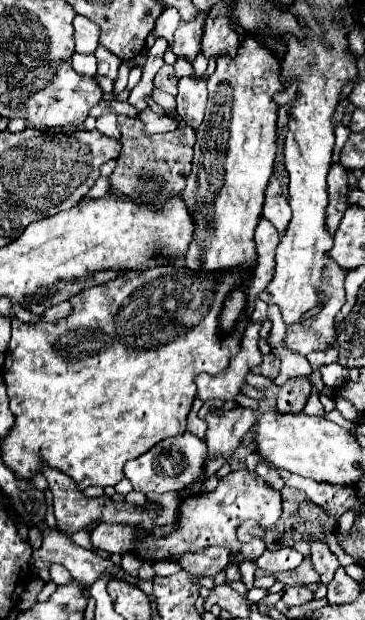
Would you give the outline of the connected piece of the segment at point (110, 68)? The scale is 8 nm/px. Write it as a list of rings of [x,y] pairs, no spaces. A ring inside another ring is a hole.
[[[101,46],[95,50],[95,58],[97,58],[97,66],[99,66],[97,74],[109,76],[115,82],[121,60],[117,60],[117,56],[113,56],[113,52],[105,52],[105,48],[101,48]]]

